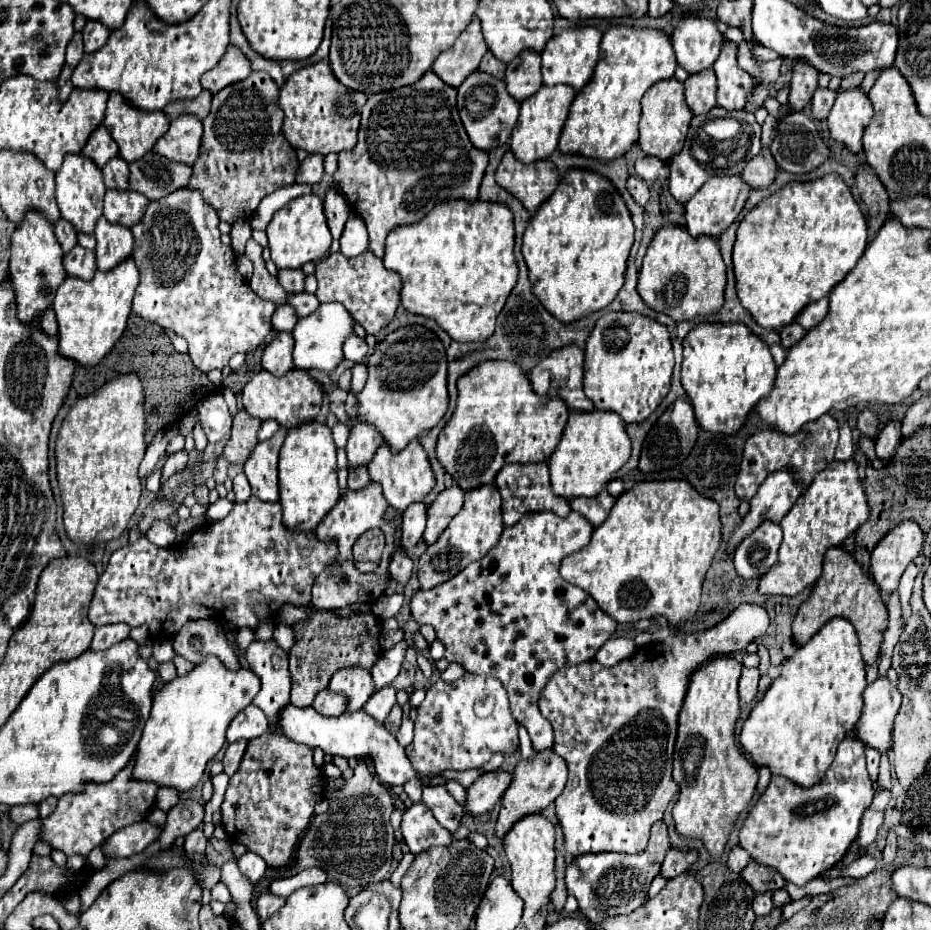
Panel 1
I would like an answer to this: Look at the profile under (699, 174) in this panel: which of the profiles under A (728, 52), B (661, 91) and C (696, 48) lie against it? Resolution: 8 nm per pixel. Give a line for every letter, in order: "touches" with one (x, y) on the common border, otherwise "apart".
A: touches (729, 109)
B: touches (684, 140)
C: apart

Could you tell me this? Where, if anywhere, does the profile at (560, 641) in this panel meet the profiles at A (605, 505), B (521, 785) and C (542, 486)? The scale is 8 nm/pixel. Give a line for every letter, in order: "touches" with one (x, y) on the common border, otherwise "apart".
A: touches (585, 517)
B: touches (544, 750)
C: touches (536, 512)

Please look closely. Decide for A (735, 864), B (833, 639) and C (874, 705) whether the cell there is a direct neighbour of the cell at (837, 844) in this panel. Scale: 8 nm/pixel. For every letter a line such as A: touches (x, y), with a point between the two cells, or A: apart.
A: touches (745, 850)
B: touches (821, 777)
C: touches (859, 740)

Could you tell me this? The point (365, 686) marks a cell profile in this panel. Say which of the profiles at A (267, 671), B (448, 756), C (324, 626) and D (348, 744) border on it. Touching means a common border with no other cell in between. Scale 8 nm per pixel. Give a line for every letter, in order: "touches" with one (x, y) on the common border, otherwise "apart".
A: apart
B: apart
C: touches (346, 667)
D: touches (355, 711)

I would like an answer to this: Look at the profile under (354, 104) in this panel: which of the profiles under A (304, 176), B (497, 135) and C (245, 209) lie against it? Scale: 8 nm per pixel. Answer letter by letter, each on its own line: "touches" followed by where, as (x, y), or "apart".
A: touches (317, 153)
B: apart
C: touches (283, 121)

